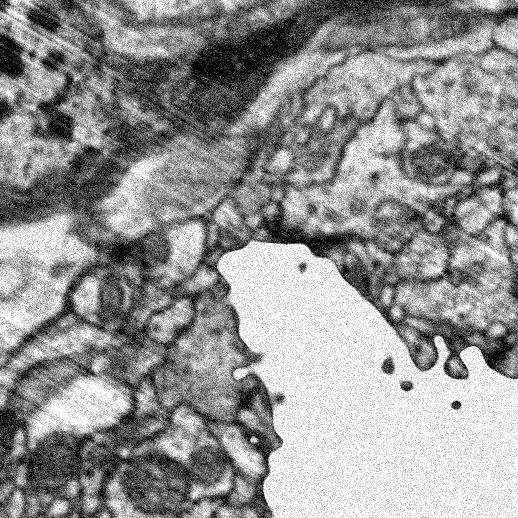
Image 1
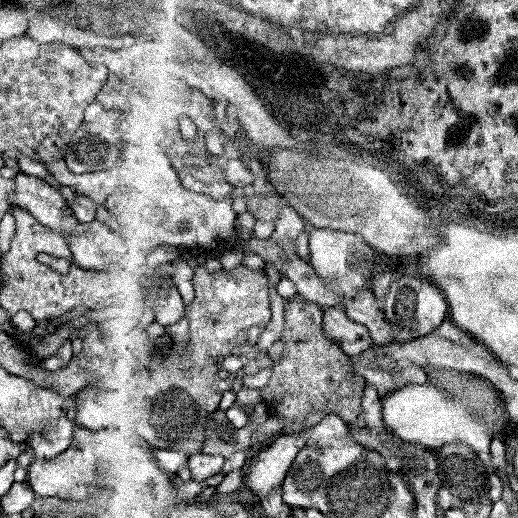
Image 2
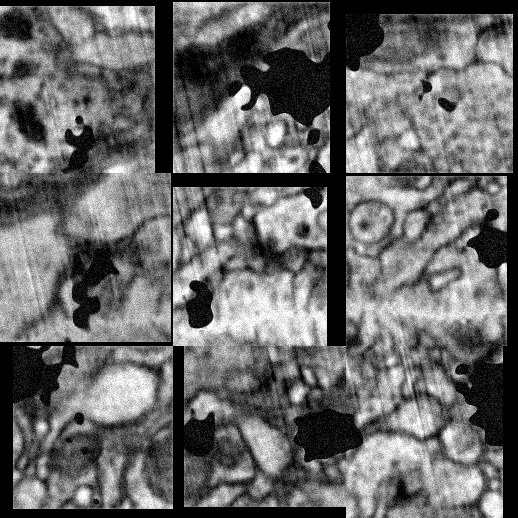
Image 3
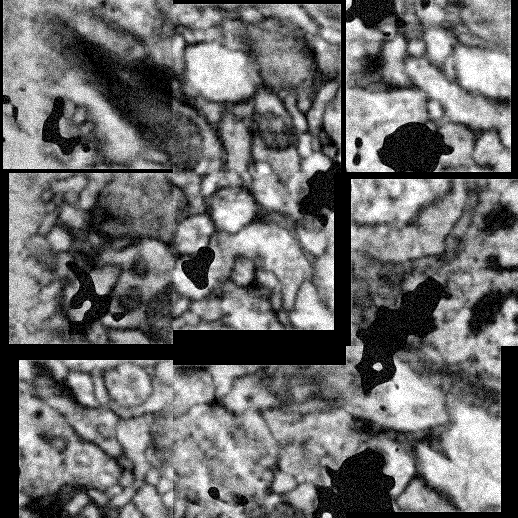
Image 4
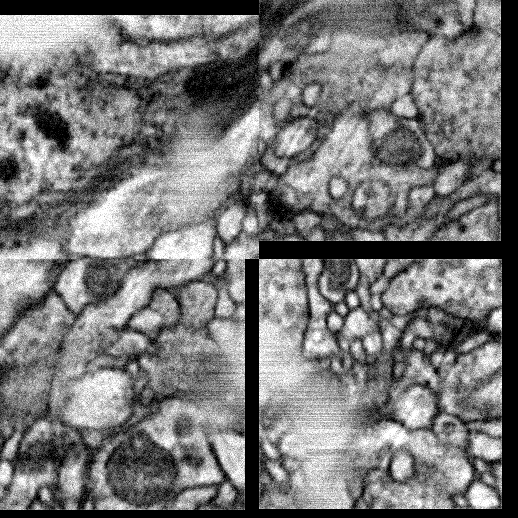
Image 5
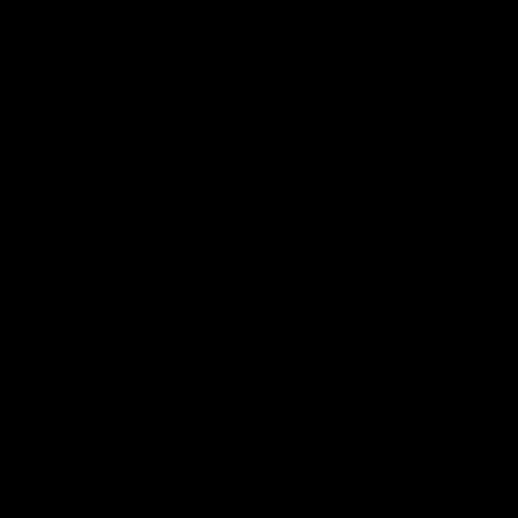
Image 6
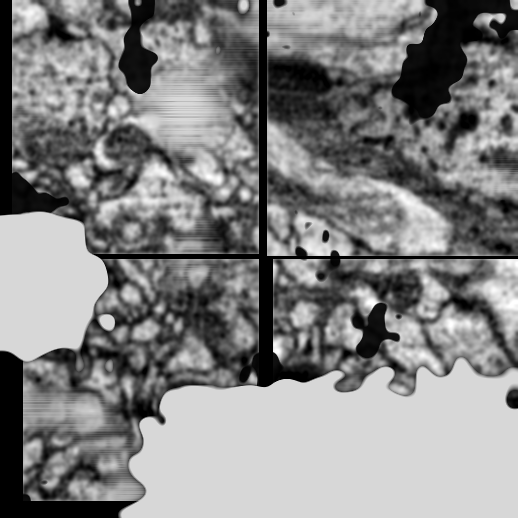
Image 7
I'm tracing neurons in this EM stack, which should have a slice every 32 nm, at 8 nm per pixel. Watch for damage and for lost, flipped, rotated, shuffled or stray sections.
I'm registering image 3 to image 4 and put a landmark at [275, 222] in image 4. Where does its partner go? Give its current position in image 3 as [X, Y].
[380, 428]

